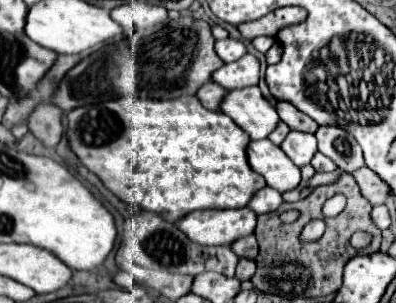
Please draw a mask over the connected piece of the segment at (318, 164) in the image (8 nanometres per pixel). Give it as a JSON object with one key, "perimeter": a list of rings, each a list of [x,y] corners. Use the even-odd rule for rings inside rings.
{"perimeter":[[[320,151],[312,157],[312,167],[318,171],[318,173],[328,173],[328,171],[334,171],[334,163],[330,163],[330,159],[326,159],[326,155],[322,155]]]}

